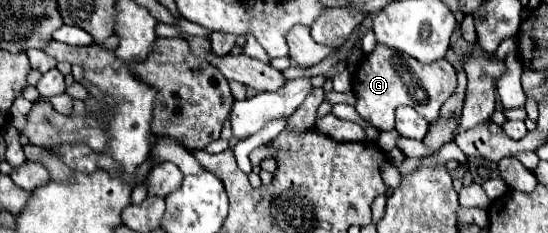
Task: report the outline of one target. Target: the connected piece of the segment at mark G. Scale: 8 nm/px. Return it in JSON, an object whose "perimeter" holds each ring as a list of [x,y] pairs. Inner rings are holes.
{"perimeter":[[[377,45],[369,55],[365,55],[353,71],[353,95],[357,97],[357,113],[379,131],[395,129],[395,109],[399,105],[413,107],[429,123],[437,121],[441,105],[453,95],[457,87],[455,69],[447,59],[437,59],[433,63],[421,63],[401,51],[387,45]]]}

